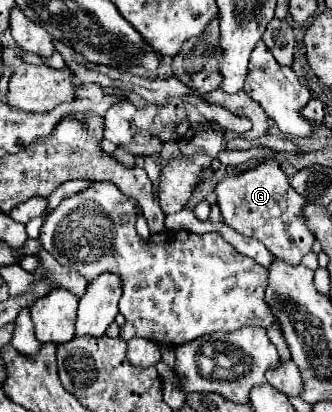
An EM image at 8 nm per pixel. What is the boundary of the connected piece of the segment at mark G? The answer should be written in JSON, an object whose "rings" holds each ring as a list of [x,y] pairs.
{"rings":[[[267,159],[253,169],[221,179],[215,193],[223,221],[237,233],[261,241],[275,257],[297,265],[301,263],[301,257],[311,251],[315,237],[309,233],[305,219],[301,217],[305,199],[289,185],[287,175],[281,171],[277,161]]]}

